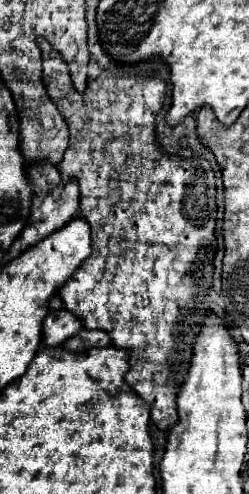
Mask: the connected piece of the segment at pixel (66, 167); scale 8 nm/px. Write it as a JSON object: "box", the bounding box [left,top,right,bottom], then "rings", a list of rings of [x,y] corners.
{"box":[38,38,216,430],"rings":[[[40,38],[38,46],[42,50],[44,86],[70,130],[70,144],[58,170],[64,182],[70,178],[78,182],[78,218],[84,218],[92,230],[90,256],[58,288],[58,296],[64,308],[82,320],[84,328],[104,330],[112,346],[130,352],[130,370],[124,374],[124,380],[150,404],[154,426],[166,430],[178,422],[176,390],[190,366],[192,342],[200,330],[200,318],[208,314],[204,292],[212,286],[212,260],[216,252],[216,178],[206,160],[180,160],[156,146],[154,122],[166,94],[166,84],[158,76],[128,82],[126,76],[114,76],[114,68],[110,68],[94,82],[88,82],[84,94],[78,94],[72,90],[68,66],[60,54],[44,38]]]}

